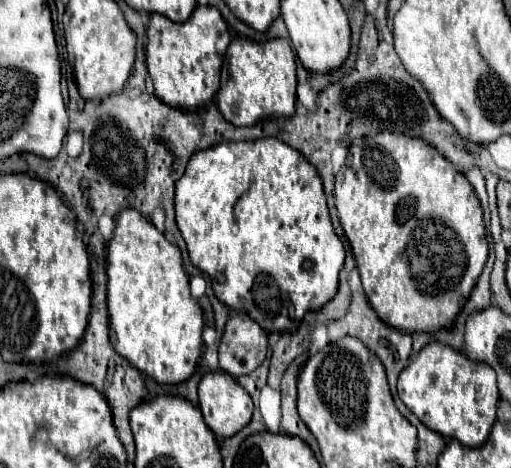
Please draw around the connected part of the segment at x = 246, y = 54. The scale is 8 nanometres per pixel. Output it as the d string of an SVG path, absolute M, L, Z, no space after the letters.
M238 37L228 45L226 51L228 65L224 65L222 85L218 89L218 109L222 115L236 125L254 125L264 115L292 115L296 109L296 61L292 55L292 47L286 39L268 39L268 41L252 41L246 37Z

